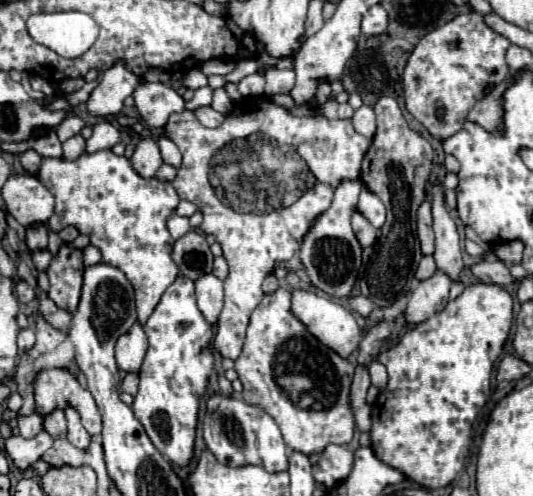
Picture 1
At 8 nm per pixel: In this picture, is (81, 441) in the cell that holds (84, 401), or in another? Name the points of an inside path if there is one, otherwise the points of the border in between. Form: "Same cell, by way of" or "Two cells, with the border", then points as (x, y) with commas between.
Two cells, with the border (64, 410), (68, 403), (73, 404), (77, 408), (78, 413), (81, 415), (81, 422), (86, 431), (91, 435), (91, 438)

